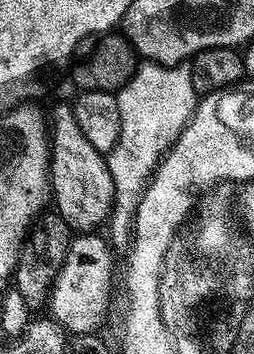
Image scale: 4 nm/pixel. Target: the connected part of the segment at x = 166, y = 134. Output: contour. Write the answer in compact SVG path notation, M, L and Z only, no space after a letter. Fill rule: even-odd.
M141 61L132 79L115 91L120 117L120 135L112 150L107 151L110 180L114 180L112 213L106 223L113 247L129 245L136 209L144 195L144 187L178 136L186 128L198 105L198 95L192 83L192 67L188 64L160 66L156 62Z

